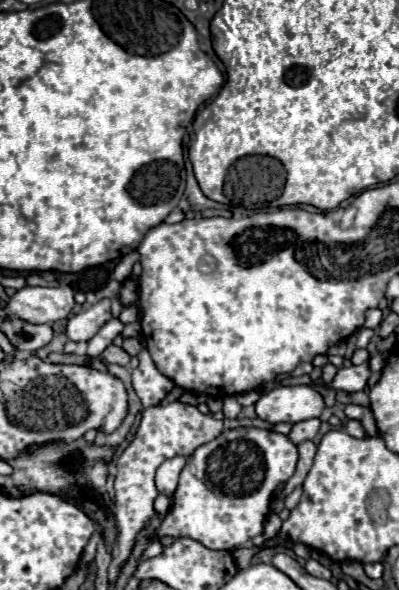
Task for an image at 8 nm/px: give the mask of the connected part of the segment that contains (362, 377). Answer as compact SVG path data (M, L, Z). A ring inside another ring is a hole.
M362 362L358 366L346 366L342 370L338 370L338 374L332 380L332 386L336 390L344 390L344 392L358 392L364 390L366 382L370 378L370 364Z

